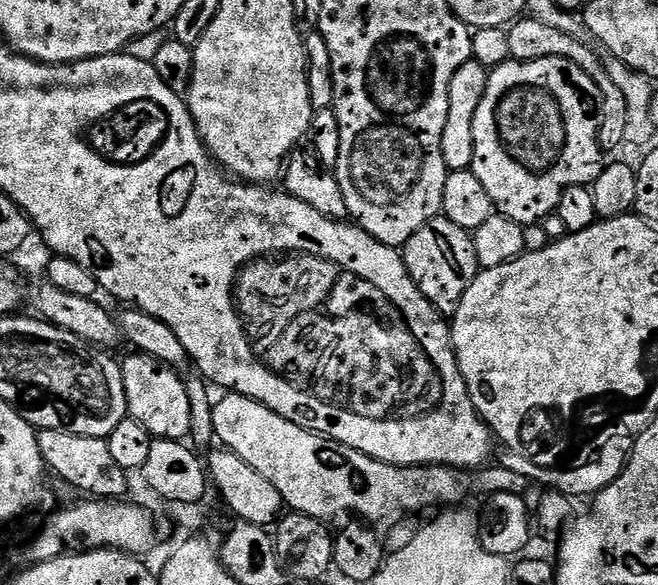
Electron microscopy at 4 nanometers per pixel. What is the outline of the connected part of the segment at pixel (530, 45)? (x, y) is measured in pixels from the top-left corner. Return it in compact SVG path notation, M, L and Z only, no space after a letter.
M520 18L508 28L510 38L510 54L513 60L537 60L538 58L566 58L577 64L600 87L600 146L605 153L612 154L615 148L623 149L626 138L626 98L622 98L622 90L606 72L603 59L596 56L596 48L591 44L578 42L578 38L570 38L570 34L562 34L562 30L554 30L554 26L546 26L546 22L538 22L531 18Z

